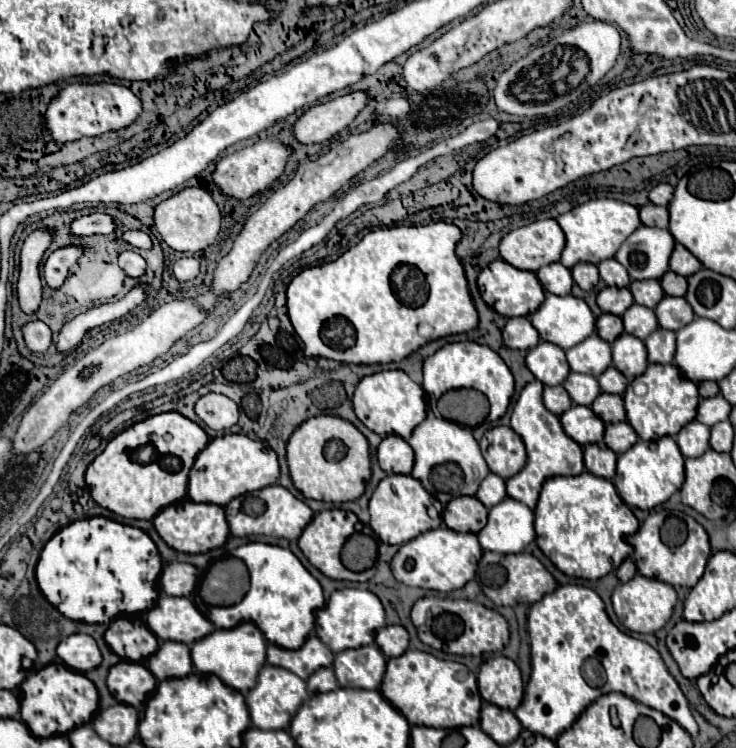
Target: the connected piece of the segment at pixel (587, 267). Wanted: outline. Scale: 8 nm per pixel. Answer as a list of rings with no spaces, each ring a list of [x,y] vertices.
[[[576,264],[570,272],[572,272],[574,282],[576,282],[582,290],[592,290],[592,288],[598,284],[598,280],[600,280],[598,268],[596,268],[594,264]]]

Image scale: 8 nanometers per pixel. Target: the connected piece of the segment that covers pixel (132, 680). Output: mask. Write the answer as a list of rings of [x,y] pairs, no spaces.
[[[118,662],[108,672],[108,688],[116,700],[138,708],[156,688],[156,678],[142,664]]]

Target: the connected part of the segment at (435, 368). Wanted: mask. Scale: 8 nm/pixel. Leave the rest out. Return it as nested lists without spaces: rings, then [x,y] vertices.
[[[452,342],[442,346],[440,350],[436,350],[432,356],[424,360],[422,388],[426,390],[428,398],[434,400],[438,400],[446,390],[454,390],[454,388],[480,390],[490,400],[490,414],[486,420],[494,422],[506,412],[510,404],[510,398],[514,394],[514,378],[508,366],[504,364],[504,360],[492,348],[476,342]]]

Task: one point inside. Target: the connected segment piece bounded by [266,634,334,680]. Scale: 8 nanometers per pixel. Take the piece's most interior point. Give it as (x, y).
(313, 655)

